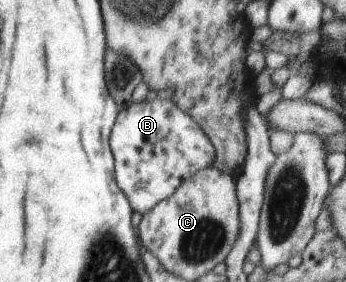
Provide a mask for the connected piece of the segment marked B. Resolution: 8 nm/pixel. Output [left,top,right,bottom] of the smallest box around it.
[109,98,215,214]

